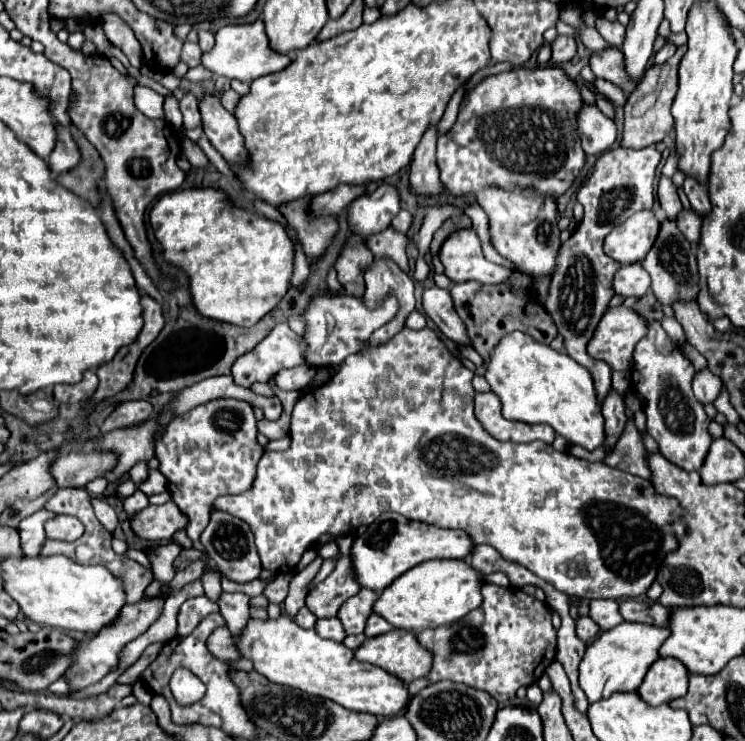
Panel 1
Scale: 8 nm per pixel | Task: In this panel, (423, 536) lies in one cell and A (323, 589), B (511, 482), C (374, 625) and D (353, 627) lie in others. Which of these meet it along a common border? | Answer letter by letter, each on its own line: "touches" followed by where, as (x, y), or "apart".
A: touches (353, 573)
B: touches (425, 522)
C: apart
D: touches (371, 589)

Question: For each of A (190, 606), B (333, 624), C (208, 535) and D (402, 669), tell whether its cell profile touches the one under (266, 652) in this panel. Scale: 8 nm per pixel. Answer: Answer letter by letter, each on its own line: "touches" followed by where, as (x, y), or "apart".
A: apart
B: touches (326, 637)
C: apart
D: touches (380, 668)

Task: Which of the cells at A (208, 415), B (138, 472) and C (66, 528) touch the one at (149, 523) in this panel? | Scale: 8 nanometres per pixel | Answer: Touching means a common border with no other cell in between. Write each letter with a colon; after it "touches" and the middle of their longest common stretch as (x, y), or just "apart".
A: touches (182, 512)
B: apart
C: apart

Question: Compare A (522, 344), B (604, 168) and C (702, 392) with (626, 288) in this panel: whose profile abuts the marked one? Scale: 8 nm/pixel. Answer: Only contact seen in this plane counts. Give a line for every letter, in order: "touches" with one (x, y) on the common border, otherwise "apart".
A: apart
B: touches (613, 278)
C: apart

